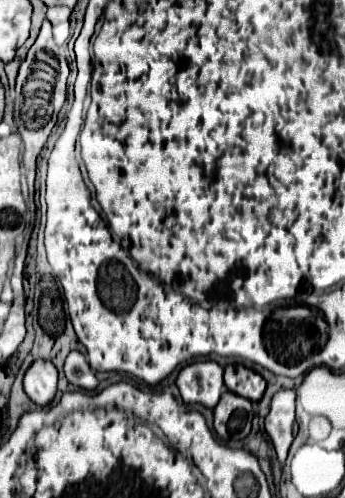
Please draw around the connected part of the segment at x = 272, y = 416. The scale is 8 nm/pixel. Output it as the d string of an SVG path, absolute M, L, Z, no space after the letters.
M283 389L273 395L271 411L265 417L265 431L275 445L281 465L285 465L289 447L295 439L295 425L295 391Z

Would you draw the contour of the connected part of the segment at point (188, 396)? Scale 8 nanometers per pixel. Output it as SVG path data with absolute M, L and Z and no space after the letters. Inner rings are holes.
M195 361L177 375L177 387L185 403L201 403L213 409L223 391L223 367L217 361Z

